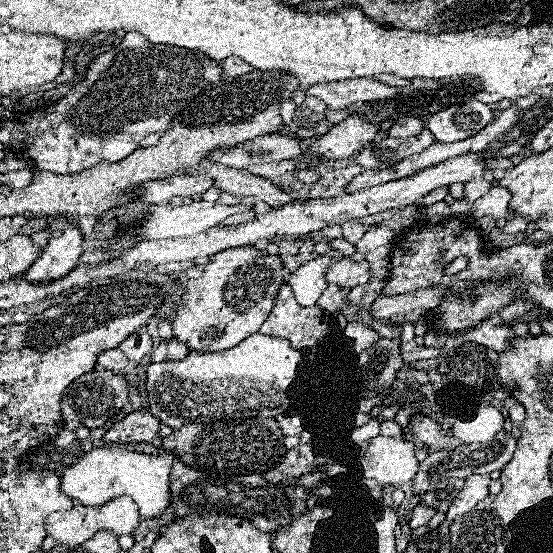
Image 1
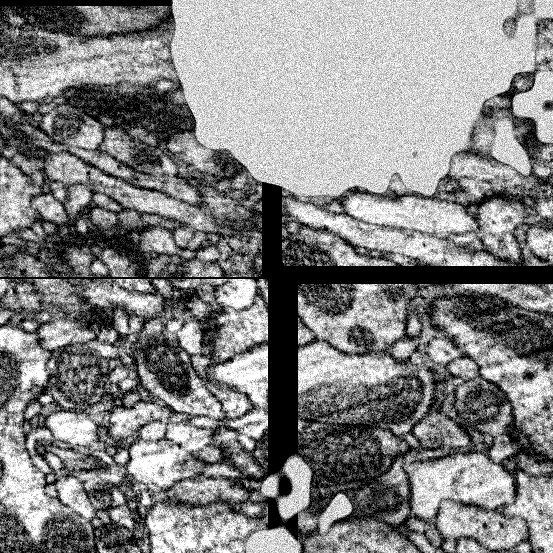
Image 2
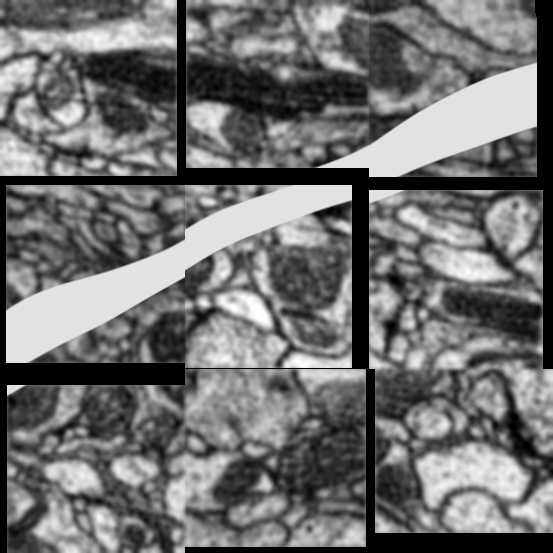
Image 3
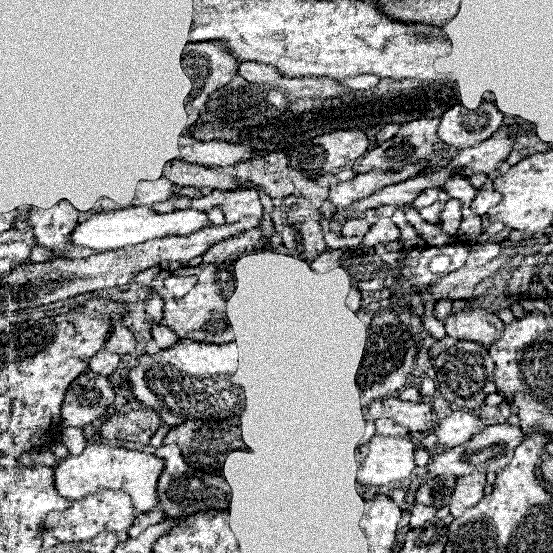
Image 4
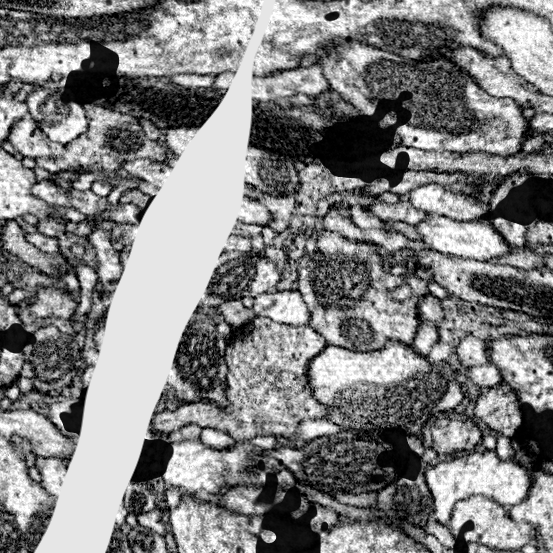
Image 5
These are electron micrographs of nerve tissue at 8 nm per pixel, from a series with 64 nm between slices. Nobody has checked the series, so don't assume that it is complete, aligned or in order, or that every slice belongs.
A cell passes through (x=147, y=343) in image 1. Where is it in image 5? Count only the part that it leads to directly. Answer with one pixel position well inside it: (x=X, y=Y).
(x=473, y=351)

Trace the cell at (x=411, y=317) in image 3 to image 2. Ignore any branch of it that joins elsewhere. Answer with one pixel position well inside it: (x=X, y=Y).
(x=414, y=328)

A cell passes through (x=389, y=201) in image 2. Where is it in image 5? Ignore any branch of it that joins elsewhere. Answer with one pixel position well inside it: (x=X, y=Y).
(x=472, y=241)

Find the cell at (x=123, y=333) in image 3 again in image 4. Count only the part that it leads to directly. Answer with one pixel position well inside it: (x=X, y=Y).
(x=481, y=327)

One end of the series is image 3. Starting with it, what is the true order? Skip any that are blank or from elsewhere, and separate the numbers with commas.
3, 5, 4, 2, 1

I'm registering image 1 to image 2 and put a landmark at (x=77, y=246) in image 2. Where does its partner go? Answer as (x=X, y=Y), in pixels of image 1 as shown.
(x=460, y=240)

